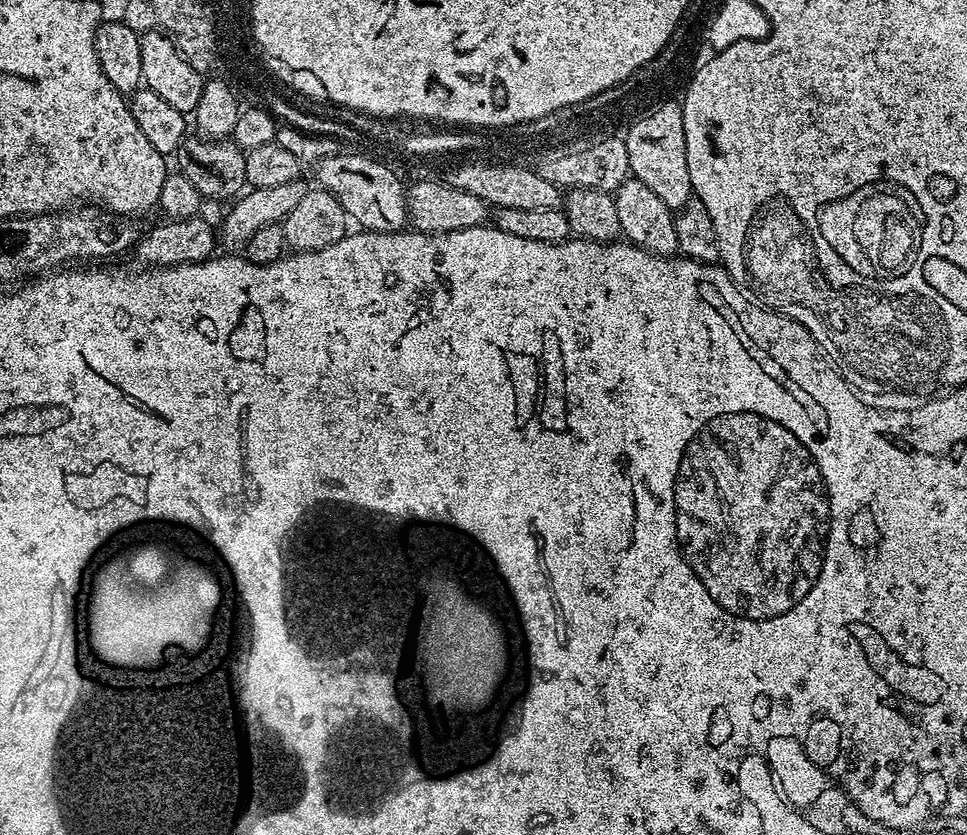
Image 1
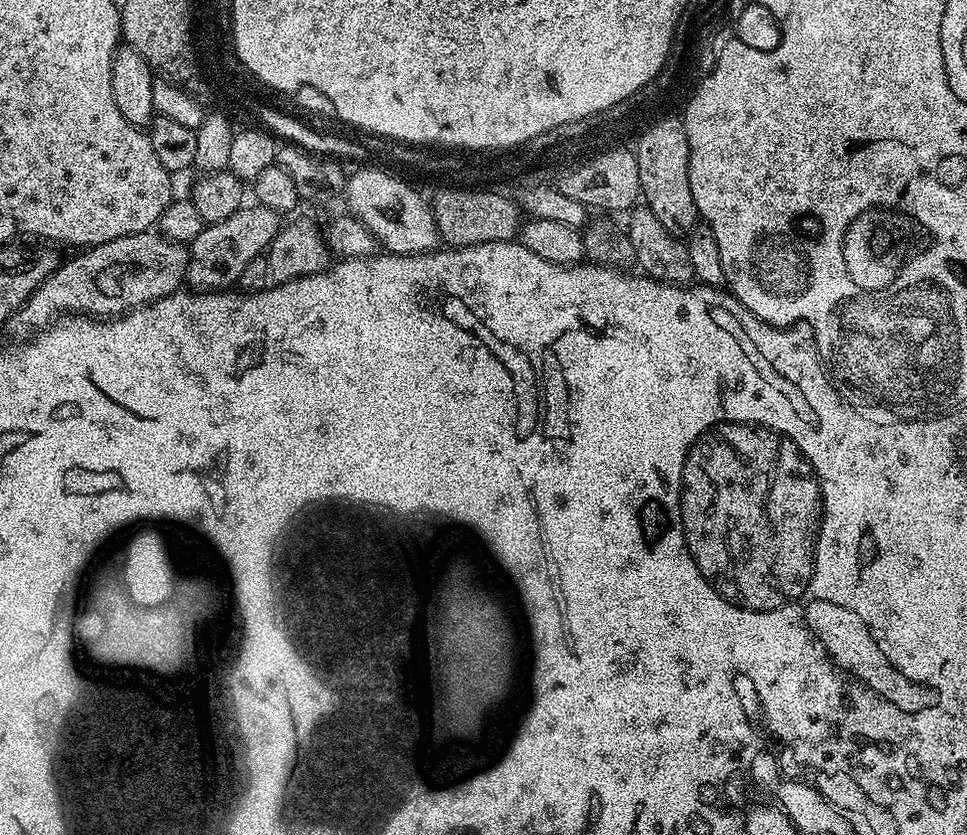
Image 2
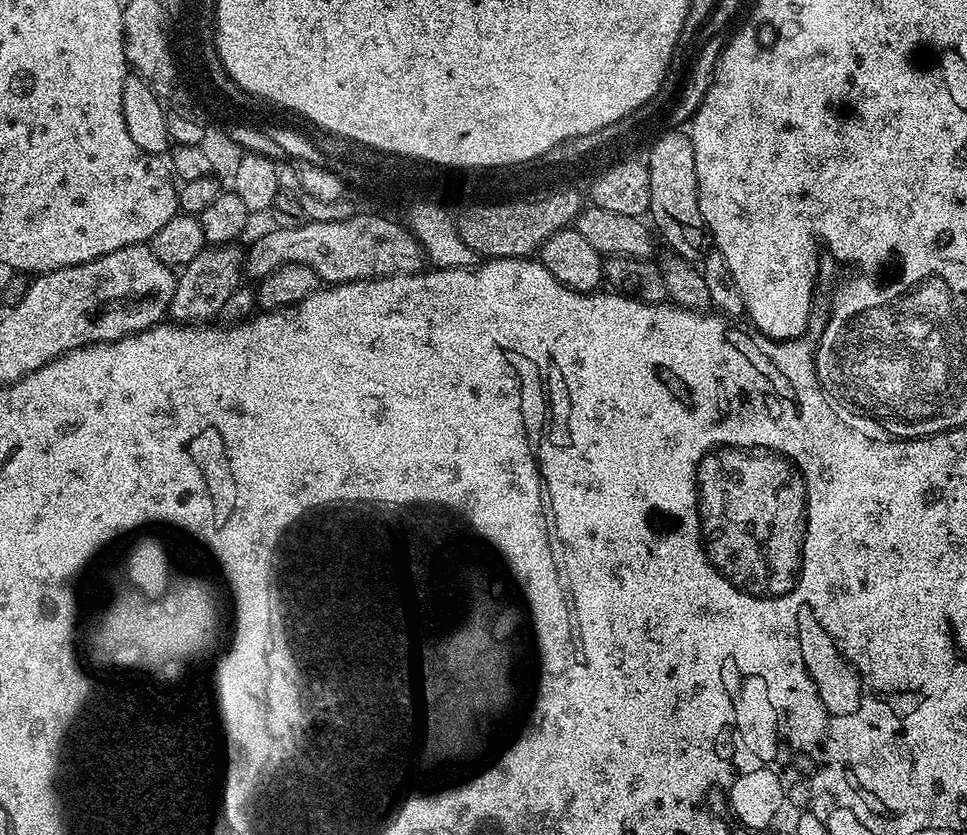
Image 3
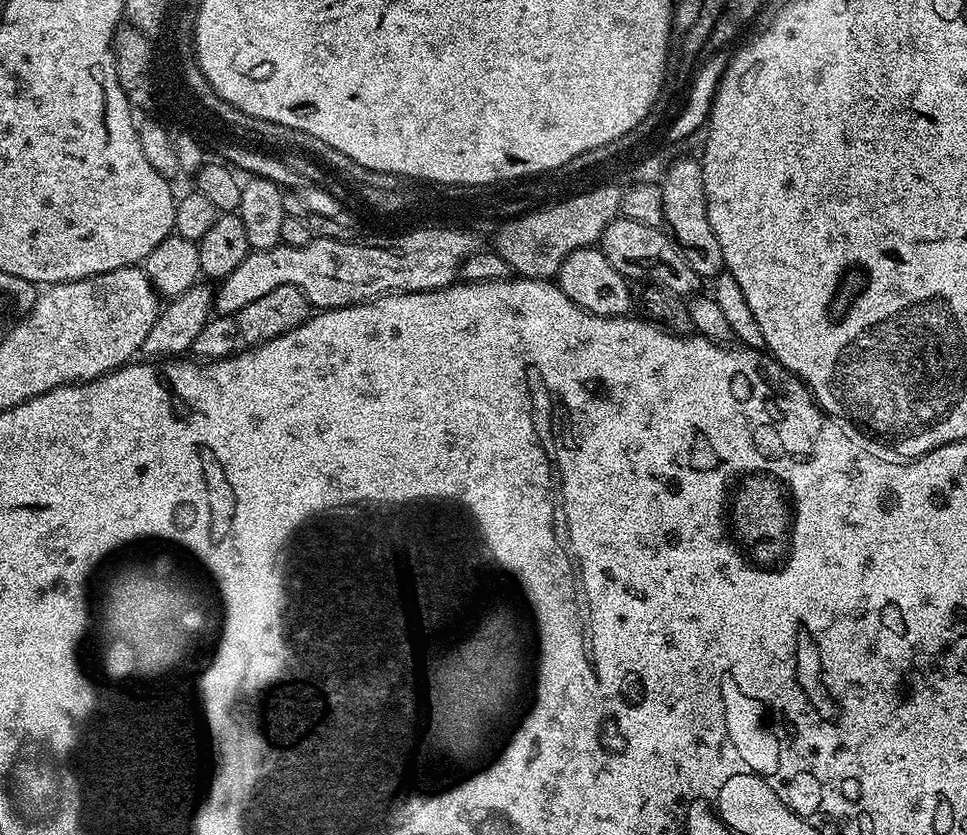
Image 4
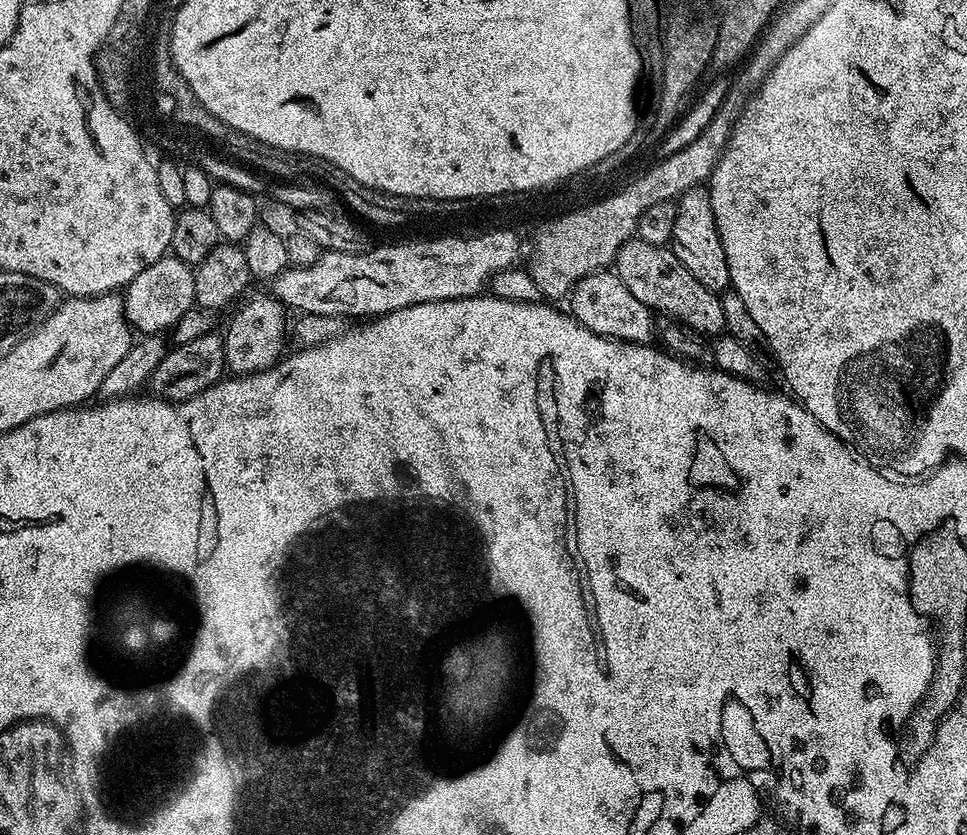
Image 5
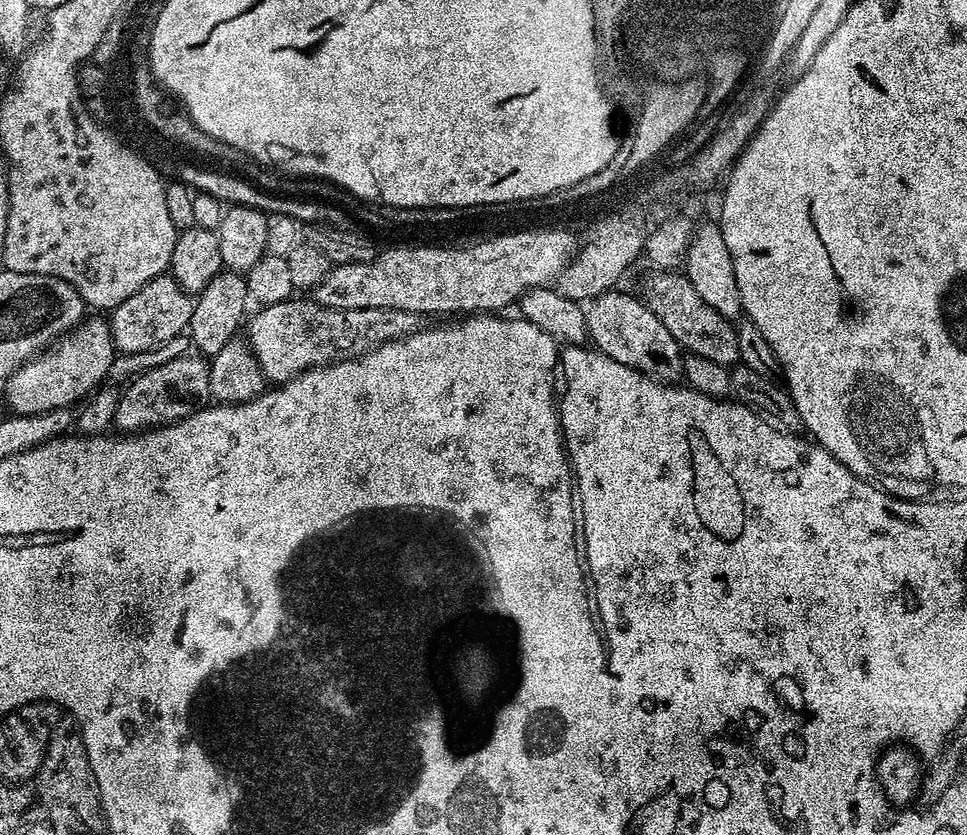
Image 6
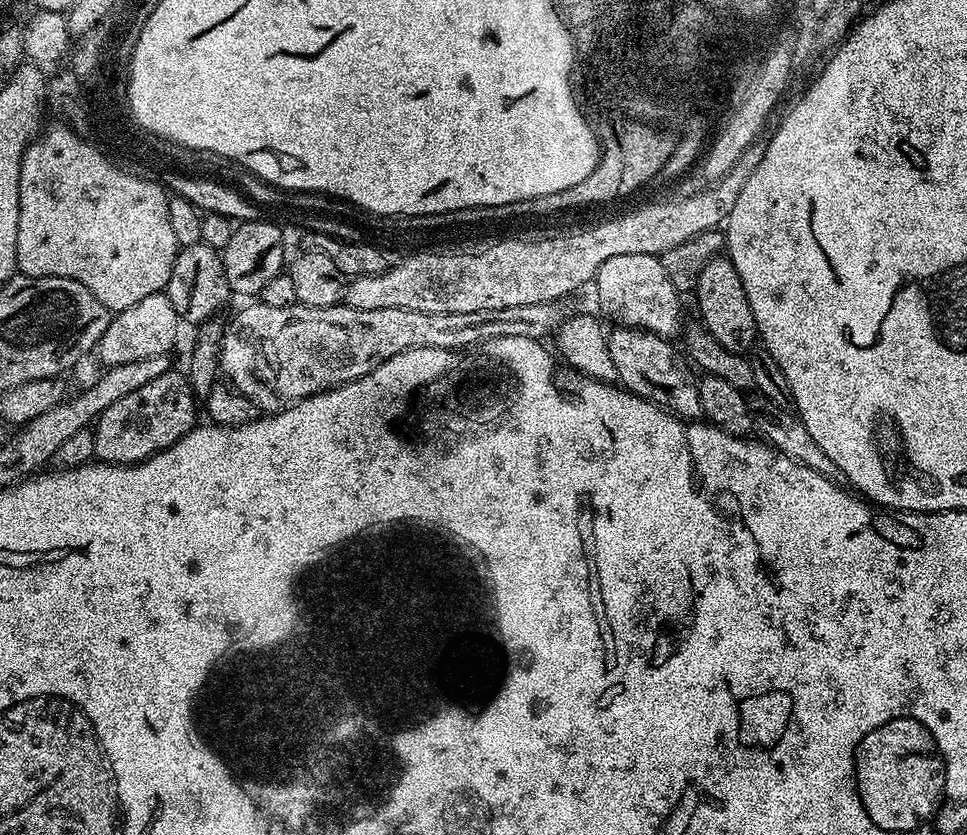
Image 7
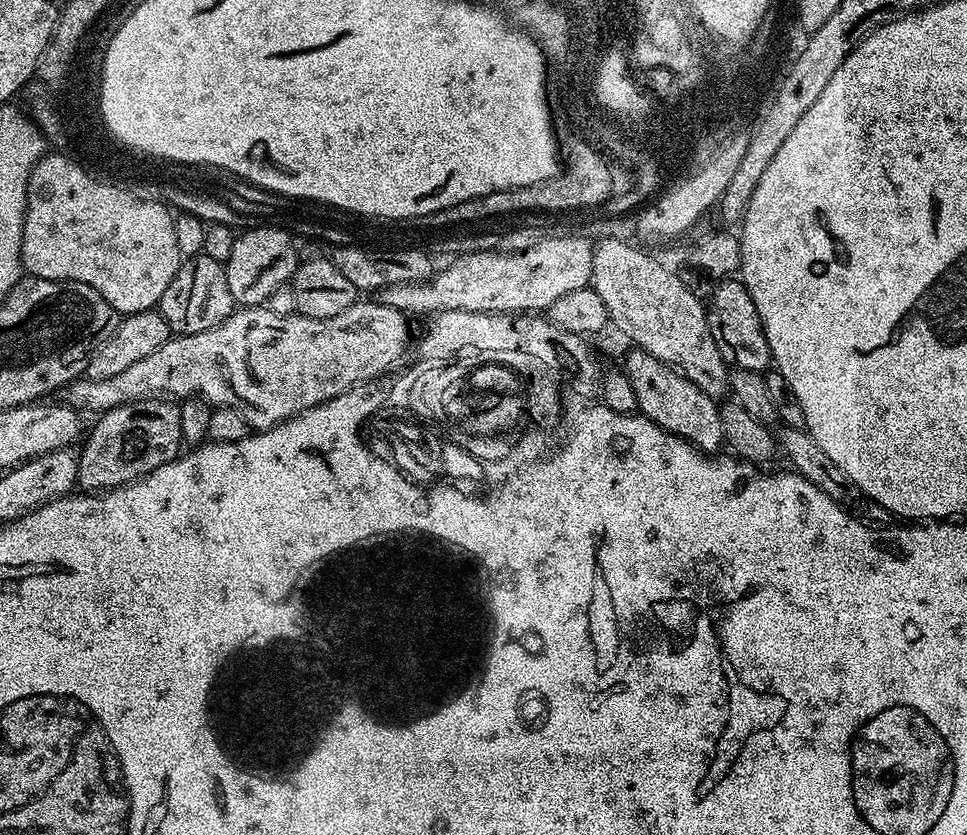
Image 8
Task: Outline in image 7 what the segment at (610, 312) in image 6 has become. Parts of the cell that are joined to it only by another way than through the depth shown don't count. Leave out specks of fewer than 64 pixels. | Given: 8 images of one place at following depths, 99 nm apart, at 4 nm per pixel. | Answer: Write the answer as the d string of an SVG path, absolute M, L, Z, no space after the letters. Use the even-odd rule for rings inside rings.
M627 326L617 327L617 332L607 333L608 345L610 346L610 358L614 358L614 370L616 380L635 396L640 396L643 400L650 400L654 404L659 404L661 408L672 413L673 416L681 418L696 418L701 415L700 411L700 385L698 376L695 376L689 361L683 351L676 352L676 348L671 339L655 336L652 332L645 332L638 328Z

